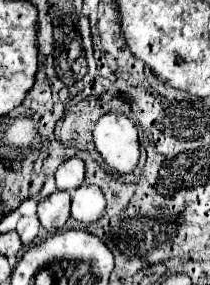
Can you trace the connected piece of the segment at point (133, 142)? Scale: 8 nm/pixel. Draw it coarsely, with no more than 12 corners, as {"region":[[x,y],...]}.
{"region":[[105,114],[93,130],[105,164],[127,176],[139,164],[135,124]]}

